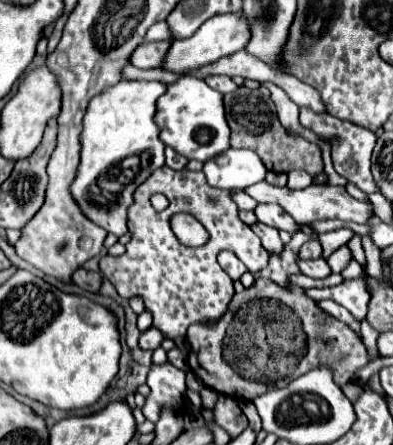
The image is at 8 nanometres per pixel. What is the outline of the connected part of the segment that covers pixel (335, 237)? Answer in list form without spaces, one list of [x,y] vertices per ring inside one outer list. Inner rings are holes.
[[[337,229],[337,231],[331,231],[331,233],[319,235],[319,243],[323,247],[323,257],[327,259],[327,255],[331,255],[339,245],[349,243],[353,235],[355,235],[355,231],[351,231],[351,229]]]

